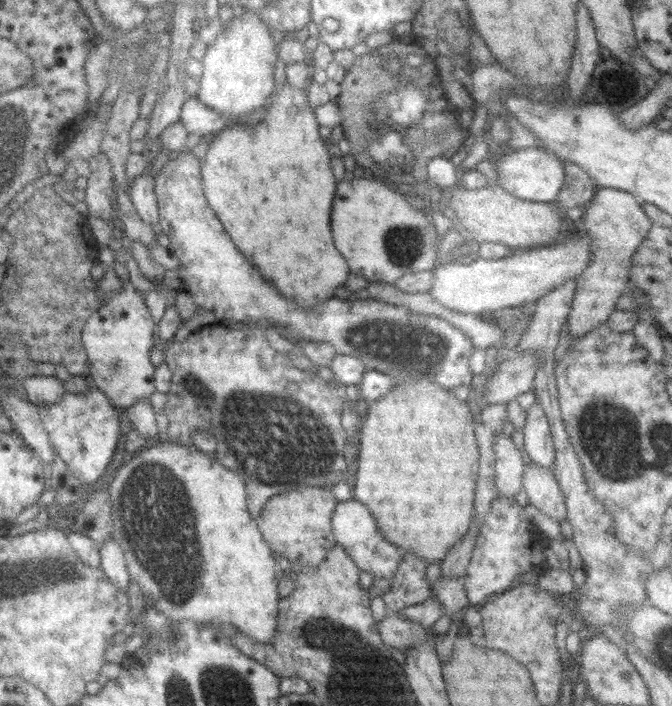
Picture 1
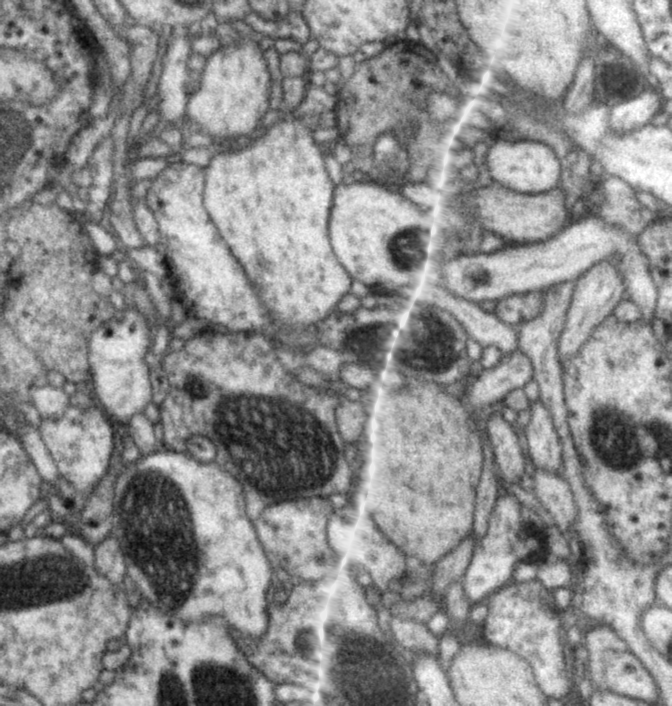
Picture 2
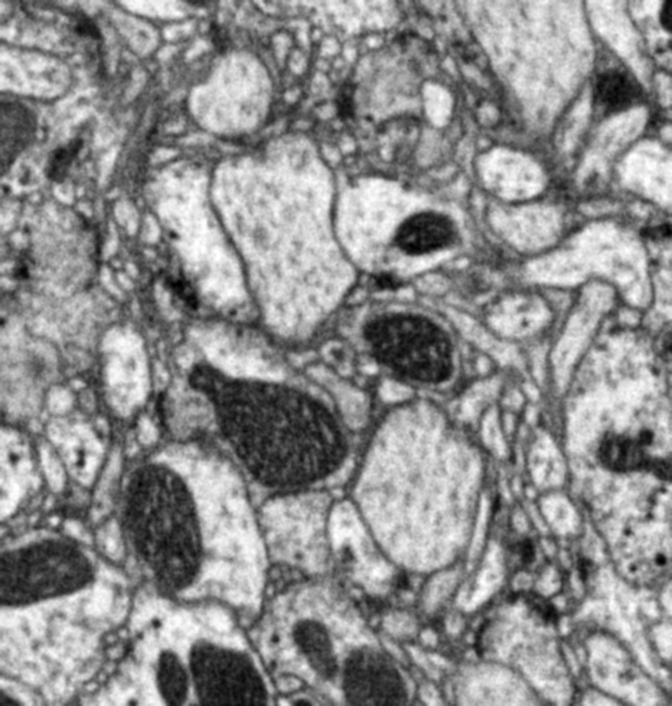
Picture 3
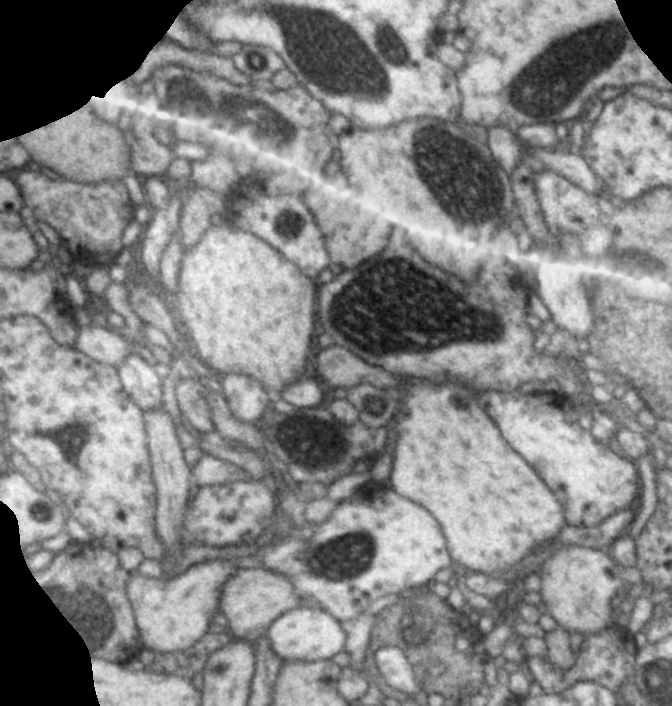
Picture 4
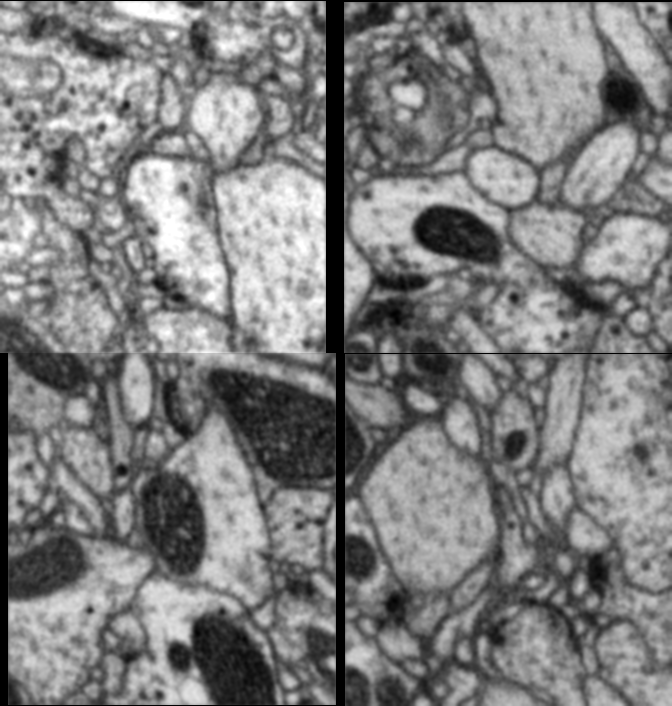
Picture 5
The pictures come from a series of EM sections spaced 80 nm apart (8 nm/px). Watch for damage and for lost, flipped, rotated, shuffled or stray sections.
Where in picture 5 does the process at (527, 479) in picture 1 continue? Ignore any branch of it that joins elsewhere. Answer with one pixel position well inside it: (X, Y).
(585, 538)

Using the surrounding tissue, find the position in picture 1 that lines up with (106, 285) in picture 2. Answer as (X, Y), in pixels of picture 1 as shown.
(108, 277)

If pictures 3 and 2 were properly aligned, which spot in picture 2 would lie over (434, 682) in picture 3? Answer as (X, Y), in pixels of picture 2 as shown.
(436, 674)

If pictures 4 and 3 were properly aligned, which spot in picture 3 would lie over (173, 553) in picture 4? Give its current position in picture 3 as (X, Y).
(590, 305)

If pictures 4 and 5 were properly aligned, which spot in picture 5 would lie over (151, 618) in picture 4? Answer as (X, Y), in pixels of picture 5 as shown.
(645, 256)

